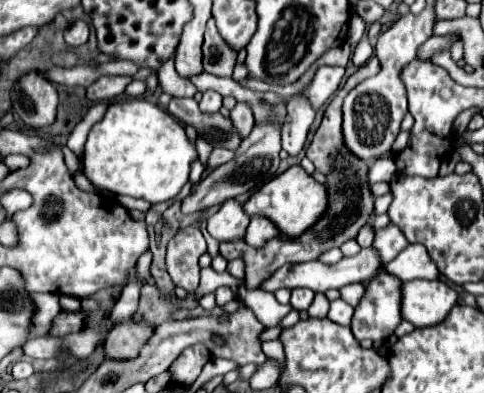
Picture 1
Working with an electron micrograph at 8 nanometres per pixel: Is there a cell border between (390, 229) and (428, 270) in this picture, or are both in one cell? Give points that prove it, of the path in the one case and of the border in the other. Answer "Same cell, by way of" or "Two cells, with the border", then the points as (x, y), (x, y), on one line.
Two cells, with the border (382, 264), (387, 264), (387, 262), (390, 262), (393, 258), (396, 258), (397, 254), (399, 254), (401, 250), (404, 250), (410, 243)

